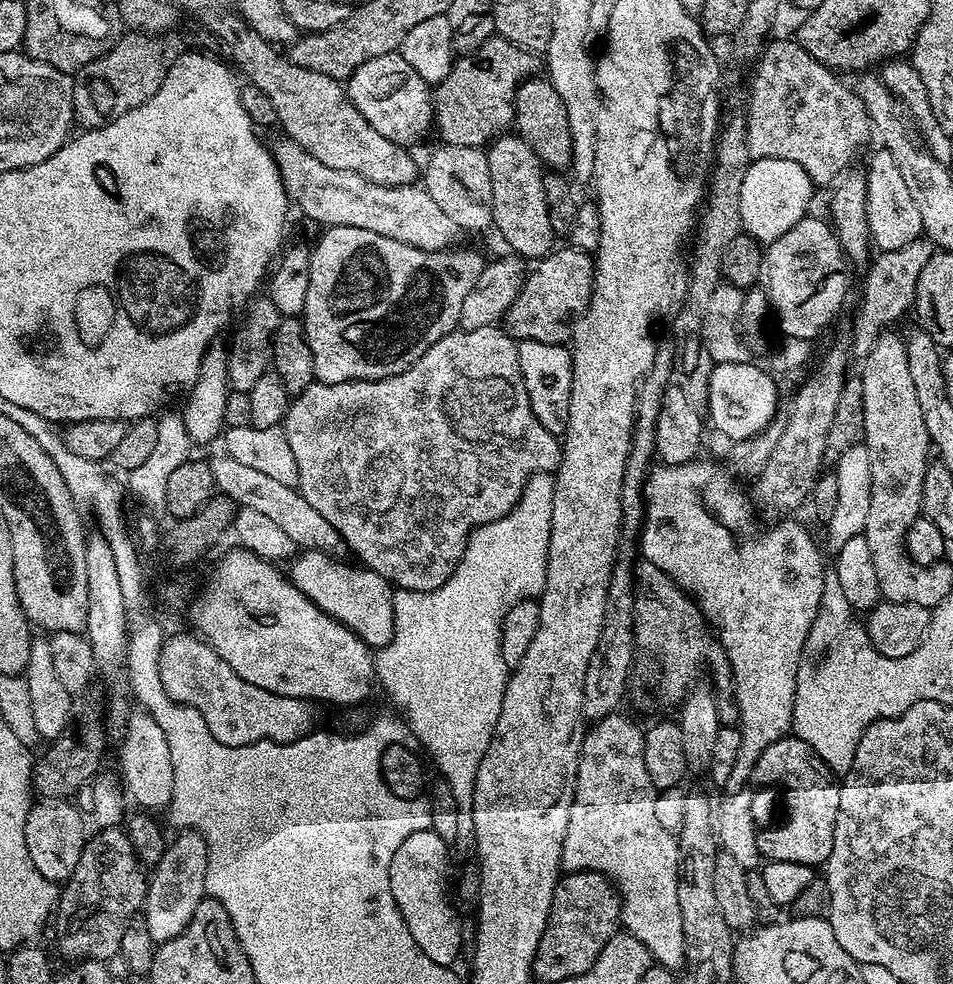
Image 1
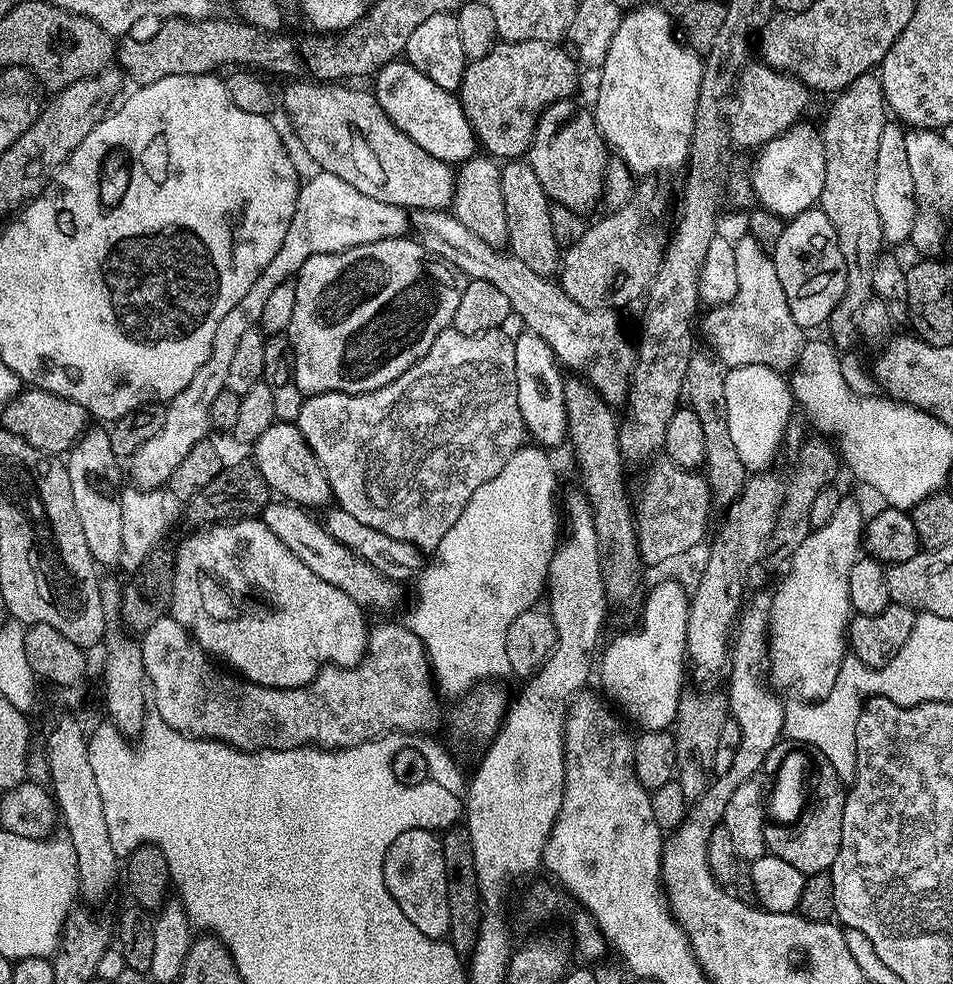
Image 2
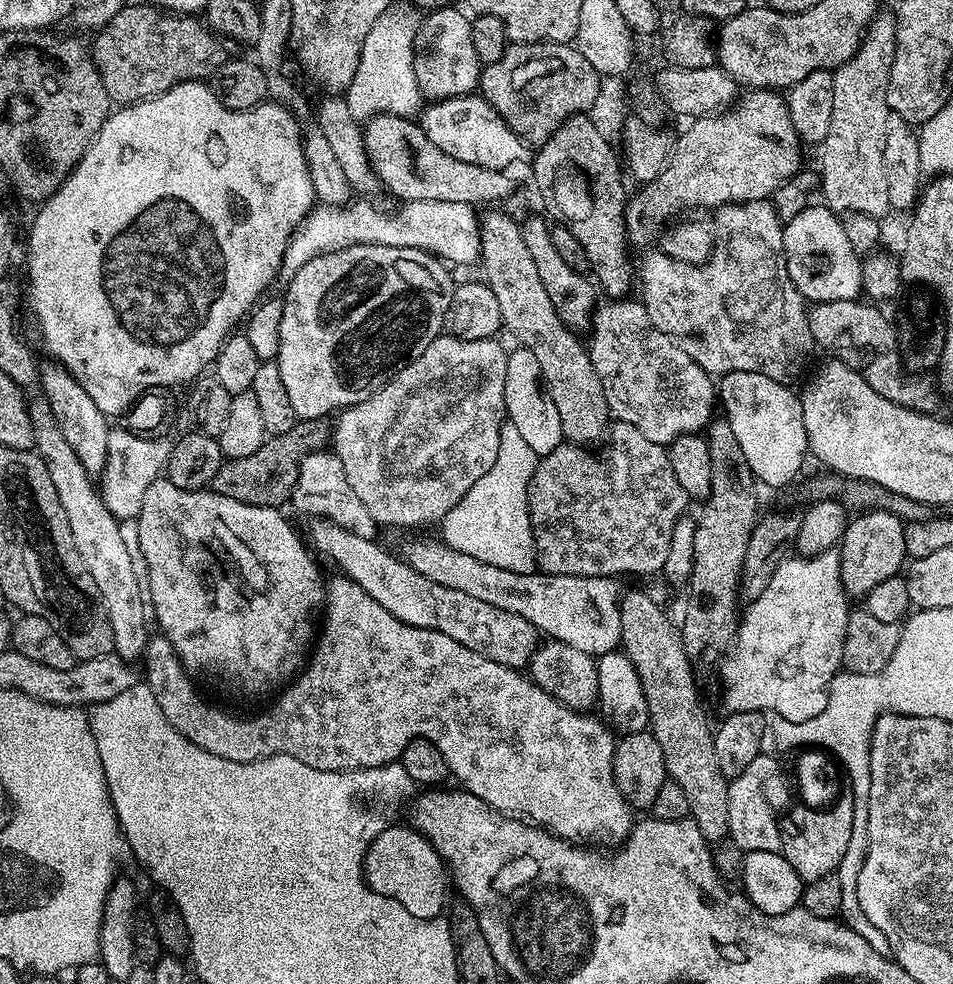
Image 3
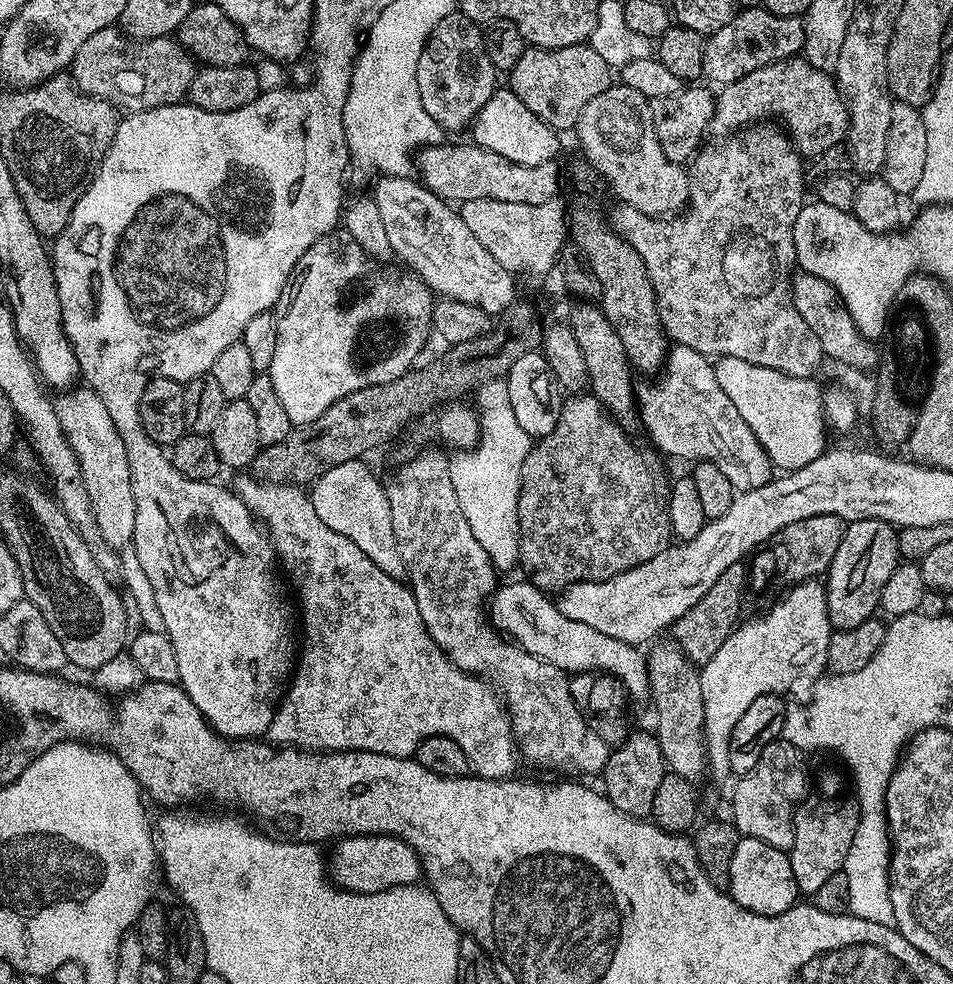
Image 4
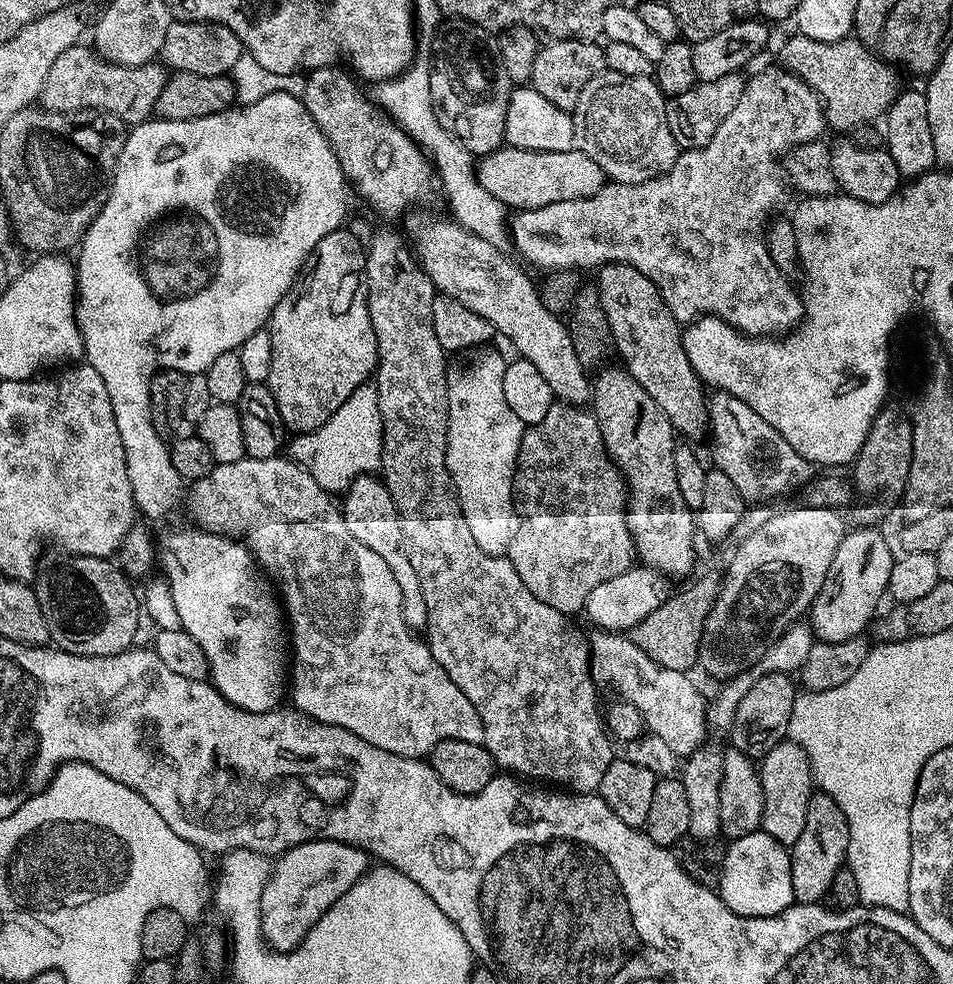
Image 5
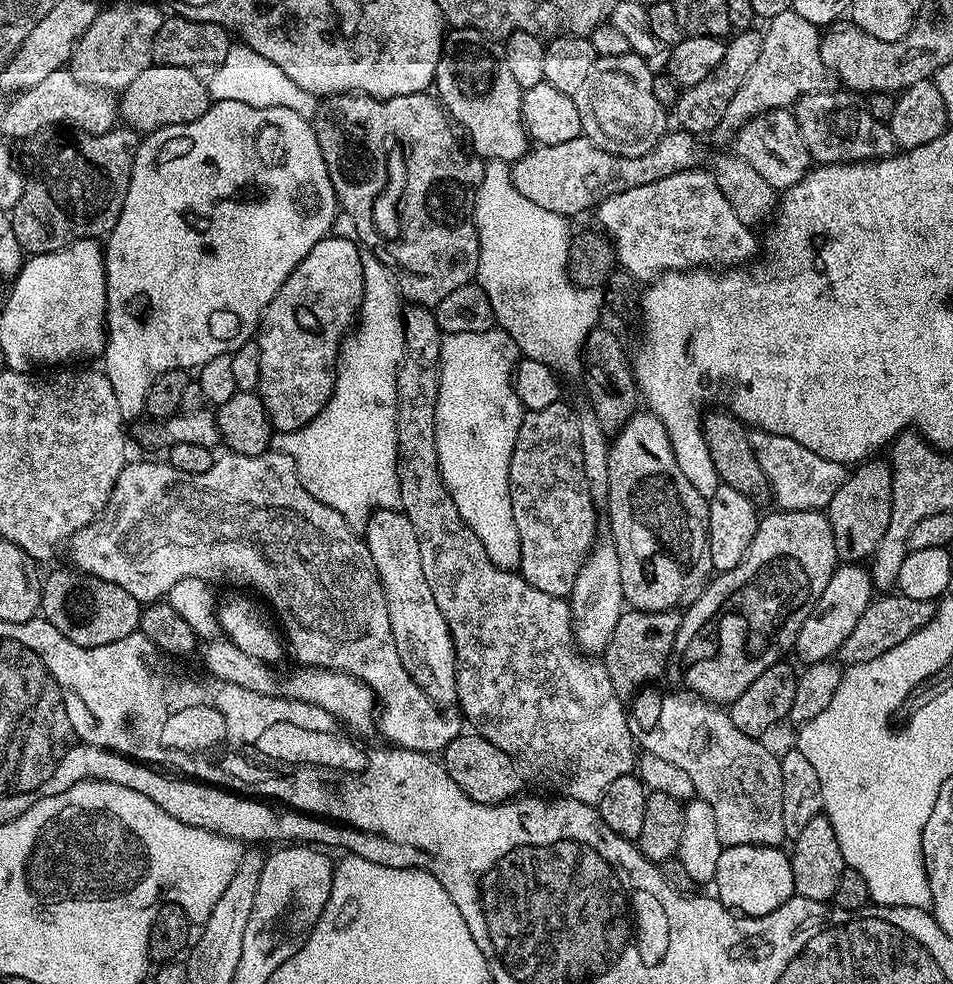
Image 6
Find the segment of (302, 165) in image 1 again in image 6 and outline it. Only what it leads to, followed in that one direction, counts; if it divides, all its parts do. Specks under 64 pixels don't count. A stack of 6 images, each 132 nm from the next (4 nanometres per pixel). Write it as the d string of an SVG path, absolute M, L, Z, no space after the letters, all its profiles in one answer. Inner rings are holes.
M753 431L750 446L754 450L754 458L758 458L758 466L762 466L762 474L766 474L771 499L776 499L775 507L785 512L827 509L838 488L850 475L845 465L830 462L814 454L814 450L806 450L806 446L794 442L794 438L786 438L782 434Z

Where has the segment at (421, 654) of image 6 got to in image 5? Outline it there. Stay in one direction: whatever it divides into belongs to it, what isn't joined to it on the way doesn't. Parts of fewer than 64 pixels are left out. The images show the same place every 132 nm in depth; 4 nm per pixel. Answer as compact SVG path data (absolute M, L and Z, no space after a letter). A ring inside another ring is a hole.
M372 474L358 477L343 493L342 515L350 534L354 534L358 542L370 546L370 550L374 550L374 554L378 554L378 558L390 566L390 574L394 574L394 582L398 582L398 590L402 590L402 614L406 618L406 626L414 630L423 629L428 623L426 598L422 598L418 573L414 571L414 566L410 566L410 558L404 549L404 535L400 529L400 515L396 512L392 495L383 479Z

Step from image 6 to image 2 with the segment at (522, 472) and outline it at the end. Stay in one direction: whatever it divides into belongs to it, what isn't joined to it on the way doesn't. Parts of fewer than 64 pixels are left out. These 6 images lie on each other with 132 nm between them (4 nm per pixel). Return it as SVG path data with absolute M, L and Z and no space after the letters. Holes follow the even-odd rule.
M667 458L657 459L648 470L640 488L640 501L634 504L634 520L643 563L664 564L690 551L703 538L708 515L714 509L712 487L699 471L679 468Z

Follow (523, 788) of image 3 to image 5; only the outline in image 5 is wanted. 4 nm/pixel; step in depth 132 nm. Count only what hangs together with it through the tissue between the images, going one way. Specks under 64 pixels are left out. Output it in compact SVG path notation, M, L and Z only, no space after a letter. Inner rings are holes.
M277 454L265 460L245 458L229 464L216 464L212 472L206 474L206 478L197 480L191 485L192 493L189 496L187 493L186 504L188 500L188 508L196 519L193 521L199 527L206 532L216 532L219 536L238 538L240 543L245 544L252 553L257 565L274 581L286 613L287 623L290 625L290 648L294 653L290 660L291 707L304 716L309 716L311 720L330 726L340 726L342 730L350 730L350 734L358 734L358 738L370 742L370 746L378 746L378 750L390 750L390 754L399 756L427 757L432 747L446 738L458 738L462 742L483 744L484 727L482 718L478 718L478 710L474 710L474 706L470 706L470 698L466 698L466 694L462 694L462 690L458 690L458 686L450 682L450 674L446 674L446 670L438 666L427 643L421 637L419 640L416 637L419 635L414 634L414 629L406 626L406 618L402 614L402 590L398 590L398 582L394 582L394 574L390 574L390 566L386 566L386 562L382 562L382 558L378 558L378 554L374 554L370 546L358 542L358 538L350 534L341 509L337 501L336 504L332 501L335 499L330 493L322 486L318 486L318 482L314 482L309 472L301 468L295 460L291 458L283 460L282 457L283 455Z

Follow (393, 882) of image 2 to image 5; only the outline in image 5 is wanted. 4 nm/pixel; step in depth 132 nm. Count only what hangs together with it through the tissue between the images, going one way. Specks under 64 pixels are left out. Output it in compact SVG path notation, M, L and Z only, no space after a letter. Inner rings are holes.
M311 840L281 852L271 865L268 880L262 890L260 925L264 941L273 952L292 952L306 934L330 910L330 906L354 882L369 871L368 853L341 840Z

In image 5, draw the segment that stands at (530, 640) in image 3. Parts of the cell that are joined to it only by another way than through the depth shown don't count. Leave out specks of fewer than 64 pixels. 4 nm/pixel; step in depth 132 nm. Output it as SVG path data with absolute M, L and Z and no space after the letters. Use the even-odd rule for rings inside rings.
M607 630L593 631L591 640L590 636L590 671L592 679L600 682L605 676L618 691L625 701L633 703L644 716L644 722L647 731L653 736L662 738L662 742L666 742L666 746L670 746L670 750L674 750L677 756L684 758L696 751L705 743L704 735L710 732L708 722L708 710L706 707L706 696L696 689L693 678L687 672L679 672L678 670L666 670L662 666L658 666L658 662L654 662L654 658L650 658L646 654L646 650L642 650L637 646L631 635L613 634Z

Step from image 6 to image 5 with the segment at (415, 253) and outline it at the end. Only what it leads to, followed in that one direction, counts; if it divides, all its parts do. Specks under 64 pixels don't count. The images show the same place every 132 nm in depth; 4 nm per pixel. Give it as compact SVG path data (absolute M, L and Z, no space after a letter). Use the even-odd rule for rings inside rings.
M343 67L315 68L304 76L302 99L306 110L310 110L310 118L318 122L318 130L322 130L326 142L330 142L342 166L344 179L354 189L355 195L357 192L380 216L403 217L412 208L411 204L416 204L423 196L431 194L432 184L434 188L434 165L424 149L391 116L381 111L369 97L368 101L360 93L359 86L361 87Z

